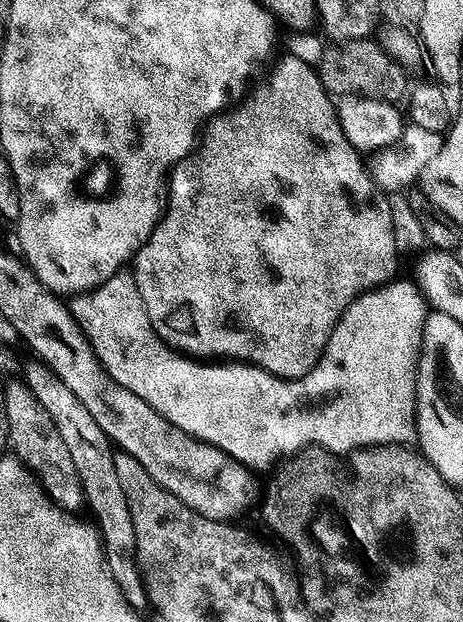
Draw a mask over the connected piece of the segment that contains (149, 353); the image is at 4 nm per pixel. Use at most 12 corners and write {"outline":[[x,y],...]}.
{"outline":[[133,276],[72,300],[101,368],[245,467],[397,445],[426,306],[357,299],[301,379],[190,361]]}

